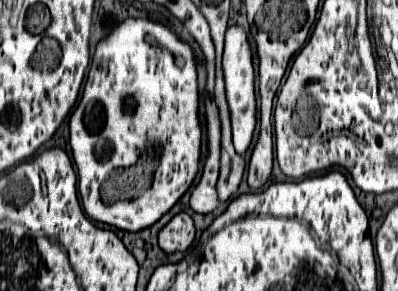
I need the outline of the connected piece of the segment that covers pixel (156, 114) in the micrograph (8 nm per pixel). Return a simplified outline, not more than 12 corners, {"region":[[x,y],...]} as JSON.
{"region":[[127,17],[69,145],[85,213],[137,233],[193,185],[197,59]]}

